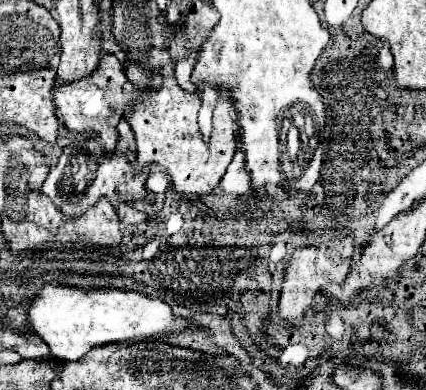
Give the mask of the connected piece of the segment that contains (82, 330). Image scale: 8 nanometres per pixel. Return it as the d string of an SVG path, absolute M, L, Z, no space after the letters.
M43 285L39 297L27 305L27 315L33 323L33 331L51 347L51 355L61 361L77 361L97 345L157 339L189 325L187 319L175 317L171 307L157 297L147 297L137 291L83 291L63 285Z

